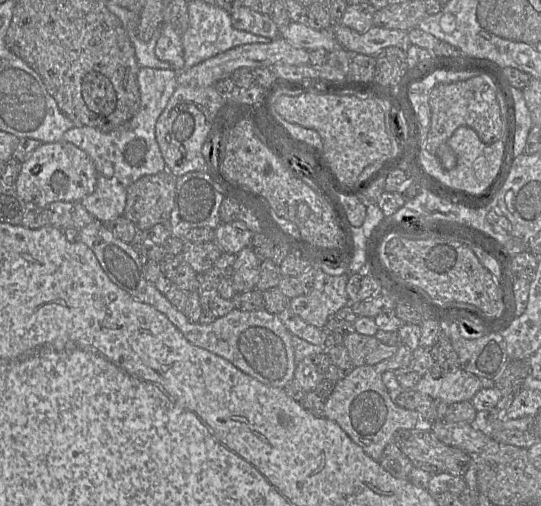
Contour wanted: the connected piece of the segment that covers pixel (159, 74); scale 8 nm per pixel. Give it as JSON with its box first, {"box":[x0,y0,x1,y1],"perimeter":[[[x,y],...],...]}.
{"box":[61,68,177,187],"perimeter":[[[140,68],[138,72],[140,107],[137,113],[118,128],[103,132],[89,126],[73,126],[61,141],[82,149],[92,160],[98,175],[116,179],[128,187],[138,179],[167,171],[155,136],[156,122],[177,87],[177,72],[173,69]]]}

